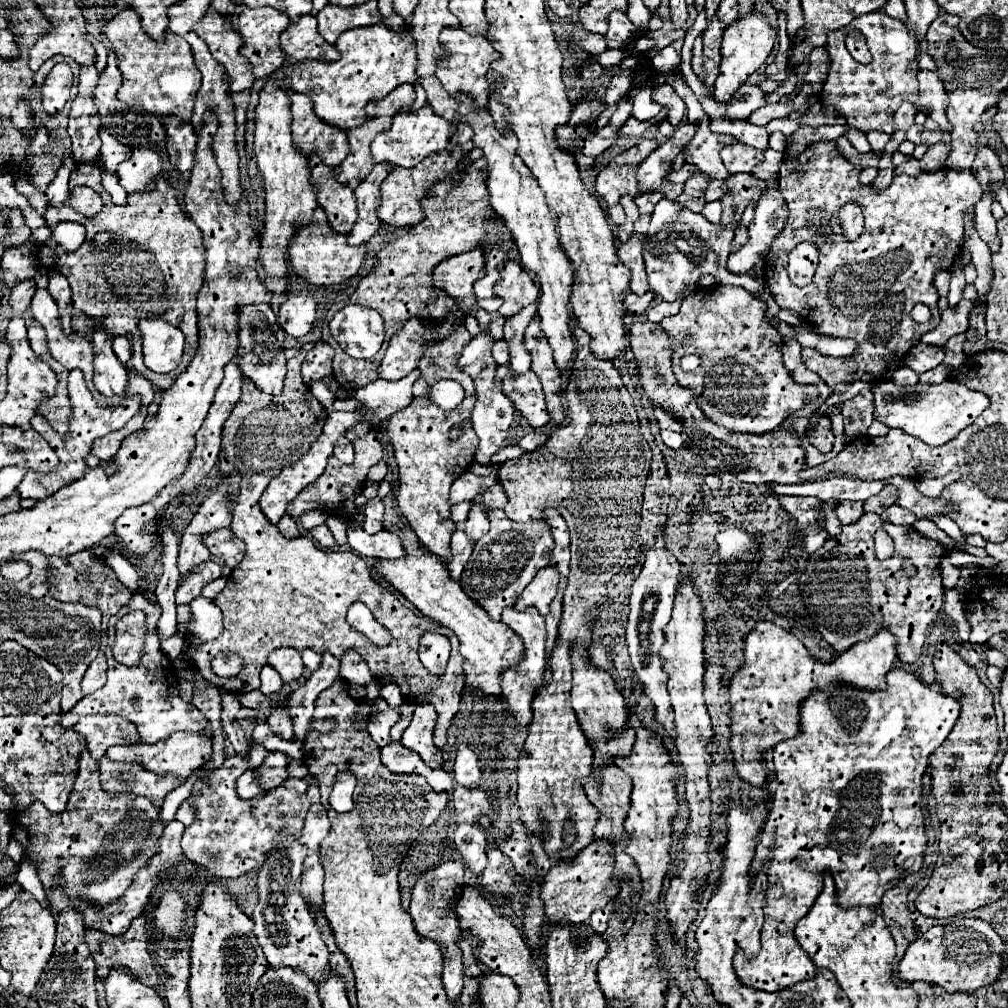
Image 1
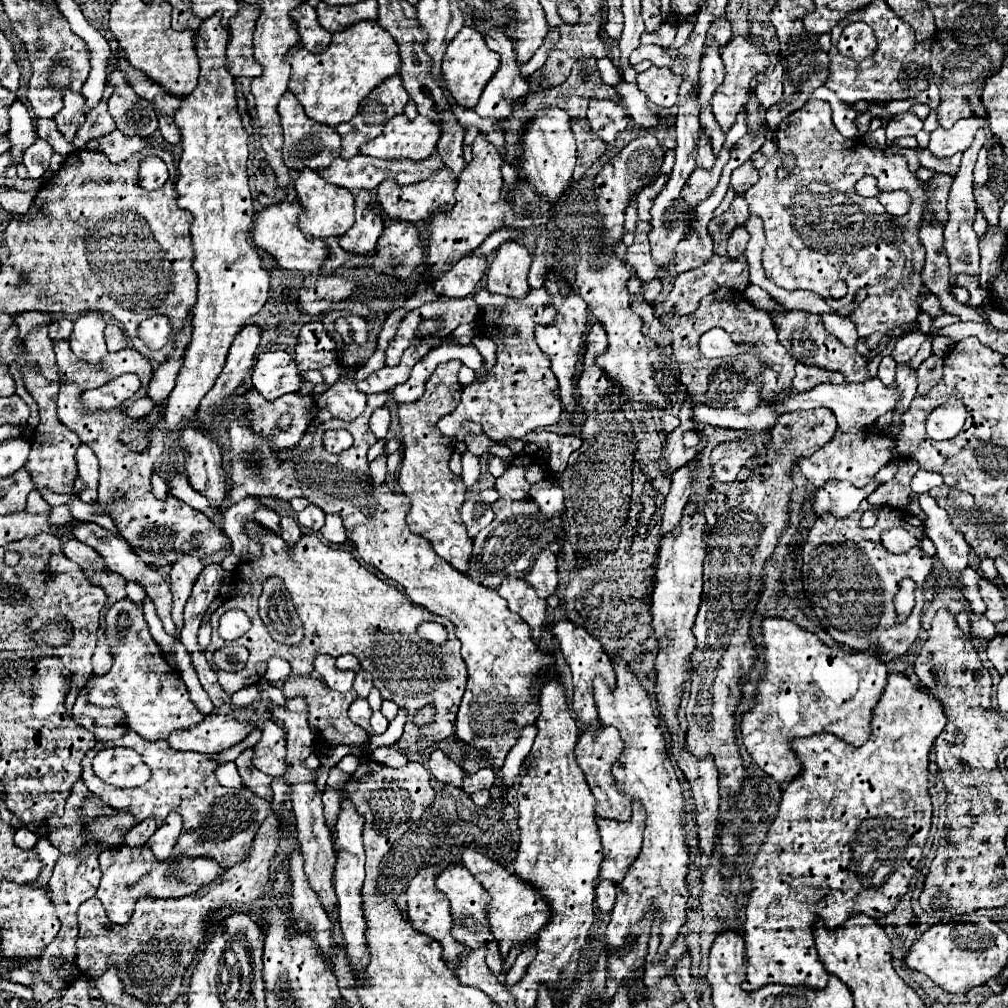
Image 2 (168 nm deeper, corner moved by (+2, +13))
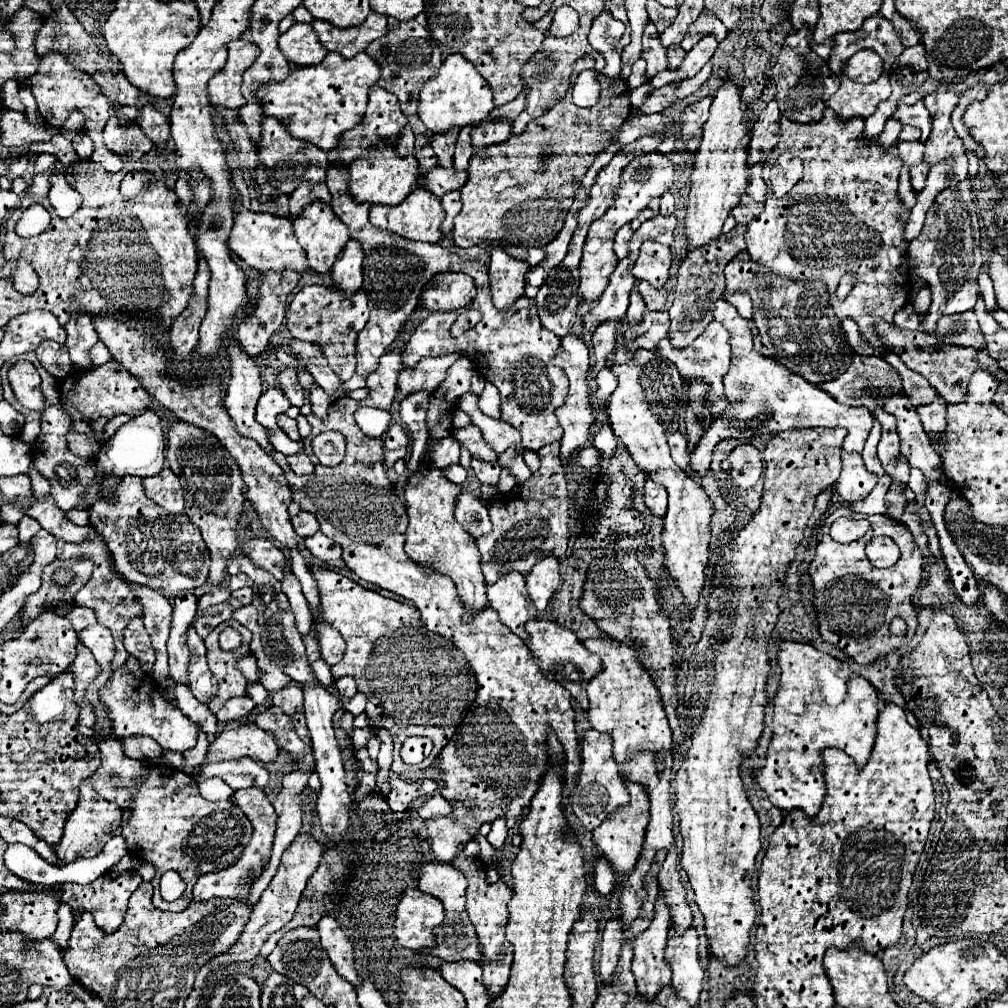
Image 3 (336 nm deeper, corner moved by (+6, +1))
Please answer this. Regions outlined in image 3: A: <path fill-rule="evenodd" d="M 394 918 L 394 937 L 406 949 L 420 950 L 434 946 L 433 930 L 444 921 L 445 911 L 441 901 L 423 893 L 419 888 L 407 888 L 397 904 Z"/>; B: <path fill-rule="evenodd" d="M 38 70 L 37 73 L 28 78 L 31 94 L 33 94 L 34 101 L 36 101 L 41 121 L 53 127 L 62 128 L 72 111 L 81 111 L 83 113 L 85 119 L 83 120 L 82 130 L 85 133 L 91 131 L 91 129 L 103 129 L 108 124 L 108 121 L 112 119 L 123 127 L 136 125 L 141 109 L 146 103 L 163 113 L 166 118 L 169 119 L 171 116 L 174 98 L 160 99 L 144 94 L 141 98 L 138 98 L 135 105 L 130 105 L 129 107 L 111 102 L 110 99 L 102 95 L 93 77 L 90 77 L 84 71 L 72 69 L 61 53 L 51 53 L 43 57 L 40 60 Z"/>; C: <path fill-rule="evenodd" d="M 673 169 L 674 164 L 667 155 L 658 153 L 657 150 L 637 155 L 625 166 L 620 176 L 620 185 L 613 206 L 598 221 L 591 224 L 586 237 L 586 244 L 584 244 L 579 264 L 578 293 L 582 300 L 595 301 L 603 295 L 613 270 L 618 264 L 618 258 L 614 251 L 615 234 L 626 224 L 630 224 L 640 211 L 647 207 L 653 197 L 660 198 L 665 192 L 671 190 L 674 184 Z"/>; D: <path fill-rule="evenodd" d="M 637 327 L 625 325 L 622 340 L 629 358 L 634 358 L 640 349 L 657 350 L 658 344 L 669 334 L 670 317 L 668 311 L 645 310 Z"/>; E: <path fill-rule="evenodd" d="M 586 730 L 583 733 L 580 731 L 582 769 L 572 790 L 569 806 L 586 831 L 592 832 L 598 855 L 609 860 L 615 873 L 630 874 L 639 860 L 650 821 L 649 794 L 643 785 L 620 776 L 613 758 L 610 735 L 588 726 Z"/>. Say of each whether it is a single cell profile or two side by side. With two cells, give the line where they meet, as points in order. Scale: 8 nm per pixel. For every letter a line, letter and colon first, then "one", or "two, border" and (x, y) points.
A: one
B: one
C: one
D: one
E: two, border (623, 778), (622, 782), (627, 790), (628, 800), (625, 804), (617, 806), (591, 831)

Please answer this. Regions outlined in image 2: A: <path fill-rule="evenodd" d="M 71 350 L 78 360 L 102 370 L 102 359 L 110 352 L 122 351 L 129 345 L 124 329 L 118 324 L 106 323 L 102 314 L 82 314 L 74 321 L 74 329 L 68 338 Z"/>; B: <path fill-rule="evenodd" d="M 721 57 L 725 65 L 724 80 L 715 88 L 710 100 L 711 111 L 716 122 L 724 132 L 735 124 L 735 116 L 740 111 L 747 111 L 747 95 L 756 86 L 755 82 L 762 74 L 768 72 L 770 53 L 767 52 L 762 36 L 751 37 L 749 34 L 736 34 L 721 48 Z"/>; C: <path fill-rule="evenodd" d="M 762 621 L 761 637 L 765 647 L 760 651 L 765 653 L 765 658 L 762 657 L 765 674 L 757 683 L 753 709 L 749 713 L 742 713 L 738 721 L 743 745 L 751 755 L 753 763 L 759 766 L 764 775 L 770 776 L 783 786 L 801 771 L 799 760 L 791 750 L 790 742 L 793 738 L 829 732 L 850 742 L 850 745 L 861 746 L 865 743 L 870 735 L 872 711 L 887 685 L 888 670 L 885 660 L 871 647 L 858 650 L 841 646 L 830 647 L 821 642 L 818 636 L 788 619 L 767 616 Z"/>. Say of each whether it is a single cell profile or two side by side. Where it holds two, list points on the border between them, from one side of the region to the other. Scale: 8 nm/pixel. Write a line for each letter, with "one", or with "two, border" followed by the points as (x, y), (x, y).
A: two, border (107, 323), (104, 327), (103, 335), (109, 352)
B: one
C: one

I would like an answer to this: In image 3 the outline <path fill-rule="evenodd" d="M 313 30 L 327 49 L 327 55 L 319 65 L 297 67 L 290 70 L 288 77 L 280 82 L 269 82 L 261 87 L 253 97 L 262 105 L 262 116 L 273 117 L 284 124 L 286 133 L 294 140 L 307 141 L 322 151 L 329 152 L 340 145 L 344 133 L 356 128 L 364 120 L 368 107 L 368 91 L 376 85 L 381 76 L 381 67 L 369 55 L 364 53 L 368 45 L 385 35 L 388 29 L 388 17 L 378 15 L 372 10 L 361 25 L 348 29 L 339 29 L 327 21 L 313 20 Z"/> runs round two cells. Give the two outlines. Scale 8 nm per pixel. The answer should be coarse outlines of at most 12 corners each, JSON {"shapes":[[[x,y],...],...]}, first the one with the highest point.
{"shapes":[[[372,10],[365,22],[339,29],[312,26],[327,52],[352,59],[385,35],[388,17]],[[327,52],[253,97],[329,152],[363,122],[380,65]]]}

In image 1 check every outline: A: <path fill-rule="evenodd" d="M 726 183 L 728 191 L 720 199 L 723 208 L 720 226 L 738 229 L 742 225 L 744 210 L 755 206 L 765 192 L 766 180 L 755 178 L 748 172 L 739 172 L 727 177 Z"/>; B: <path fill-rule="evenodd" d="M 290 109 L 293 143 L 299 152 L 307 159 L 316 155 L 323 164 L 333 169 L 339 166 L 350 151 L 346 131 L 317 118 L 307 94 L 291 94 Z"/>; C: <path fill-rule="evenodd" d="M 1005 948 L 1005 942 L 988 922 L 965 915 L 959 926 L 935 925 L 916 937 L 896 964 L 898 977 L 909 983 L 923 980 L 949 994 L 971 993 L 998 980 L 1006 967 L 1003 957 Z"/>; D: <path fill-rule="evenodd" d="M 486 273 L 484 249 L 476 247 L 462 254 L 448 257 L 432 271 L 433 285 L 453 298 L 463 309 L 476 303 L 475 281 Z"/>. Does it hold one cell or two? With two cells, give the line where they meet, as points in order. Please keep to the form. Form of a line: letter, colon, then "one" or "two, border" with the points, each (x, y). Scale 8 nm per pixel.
A: one
B: one
C: one
D: one

